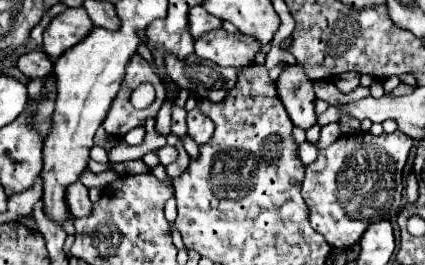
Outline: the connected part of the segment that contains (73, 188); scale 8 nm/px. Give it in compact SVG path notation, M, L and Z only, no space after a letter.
M73 182L65 190L65 204L69 208L69 214L73 218L85 218L91 212L91 200L89 200L89 190L81 182Z

